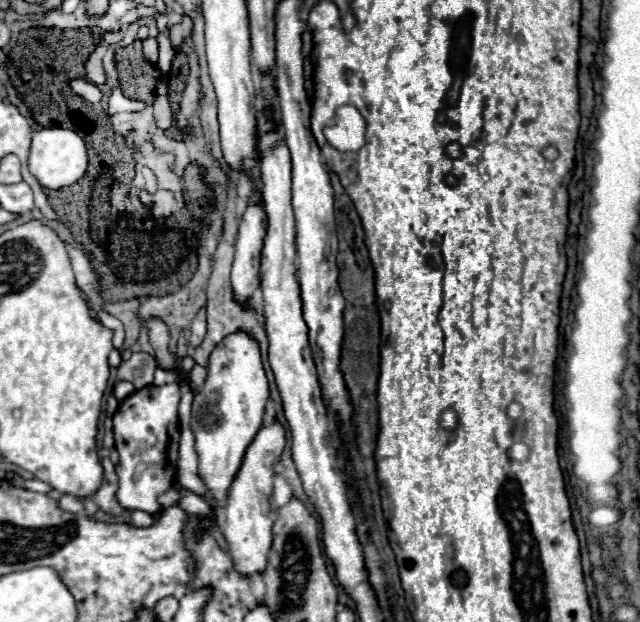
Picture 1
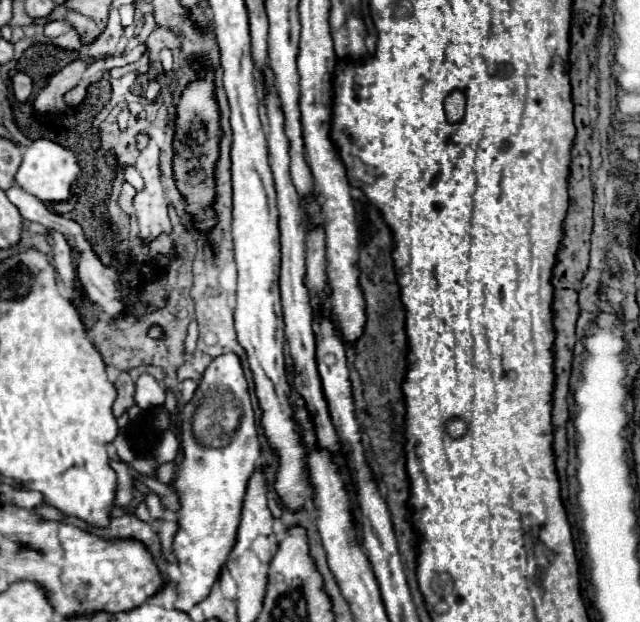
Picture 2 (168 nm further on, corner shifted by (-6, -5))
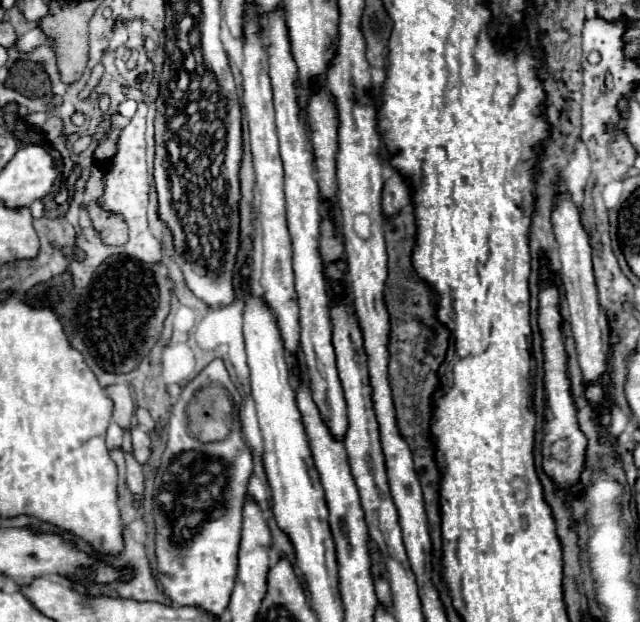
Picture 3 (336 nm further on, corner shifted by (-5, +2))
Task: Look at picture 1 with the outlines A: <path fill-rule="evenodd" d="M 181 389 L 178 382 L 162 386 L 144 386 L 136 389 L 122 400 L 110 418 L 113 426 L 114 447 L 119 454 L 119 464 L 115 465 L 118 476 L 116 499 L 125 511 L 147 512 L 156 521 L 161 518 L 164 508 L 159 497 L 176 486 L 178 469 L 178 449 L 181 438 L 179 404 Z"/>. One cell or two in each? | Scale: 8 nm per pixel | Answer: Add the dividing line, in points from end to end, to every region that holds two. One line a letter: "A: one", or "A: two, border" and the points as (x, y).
A: one

